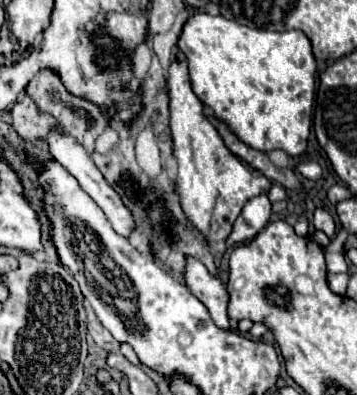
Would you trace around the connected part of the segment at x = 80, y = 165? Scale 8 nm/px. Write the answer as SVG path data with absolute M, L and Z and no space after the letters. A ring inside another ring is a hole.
M51 129L49 135L47 135L47 141L49 141L49 153L65 167L69 169L69 173L79 181L81 189L85 189L85 193L89 193L89 197L103 209L105 217L109 219L109 223L113 225L113 229L123 235L123 237L129 237L135 229L135 221L133 221L133 213L125 207L125 203L121 201L119 193L105 181L105 177L101 175L101 171L95 167L95 163L91 161L91 157L87 155L87 151L79 145L79 141L67 133L61 133L57 129Z

